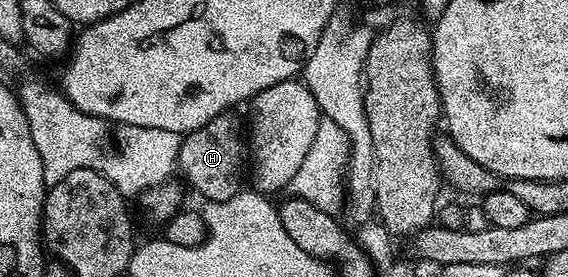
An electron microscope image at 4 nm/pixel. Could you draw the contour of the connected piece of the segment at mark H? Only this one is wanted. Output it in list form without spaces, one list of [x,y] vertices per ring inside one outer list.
[[[228,110],[217,114],[205,126],[186,133],[182,137],[178,160],[178,171],[182,174],[197,191],[203,195],[204,201],[228,200],[238,194],[245,184],[245,120],[238,116],[238,111]]]

